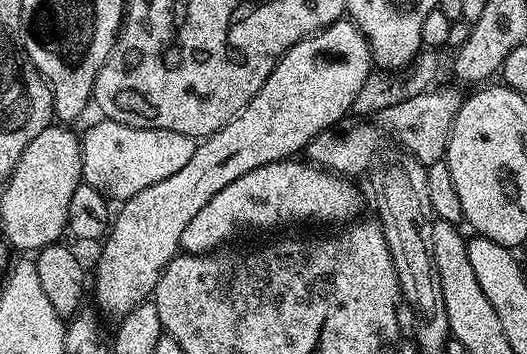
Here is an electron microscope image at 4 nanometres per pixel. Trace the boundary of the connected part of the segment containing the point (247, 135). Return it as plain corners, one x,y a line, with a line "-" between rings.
350,18
338,19
315,35
294,43
279,58
259,92
246,103
242,111
234,115
220,131
206,136
196,146
193,157
189,157
189,161
181,165
173,177
165,177
165,181
157,181
157,185
149,185
149,189
141,189
141,193
122,200
120,207
123,208
114,212
110,228
101,243
103,248
99,251
99,261
95,265
94,306
104,316
122,317
137,305
148,302
155,294
155,286
167,268
167,262
180,254
179,242
181,233
185,233
185,225
189,225
189,221
193,221
193,217
197,217
197,213
209,205
213,196
221,193
225,185
237,181
237,177
245,177
245,173
261,165
298,156
309,145
309,141
317,137
317,133
342,123
348,118
361,85
365,85
372,73
371,47
366,36
359,31
359,26

